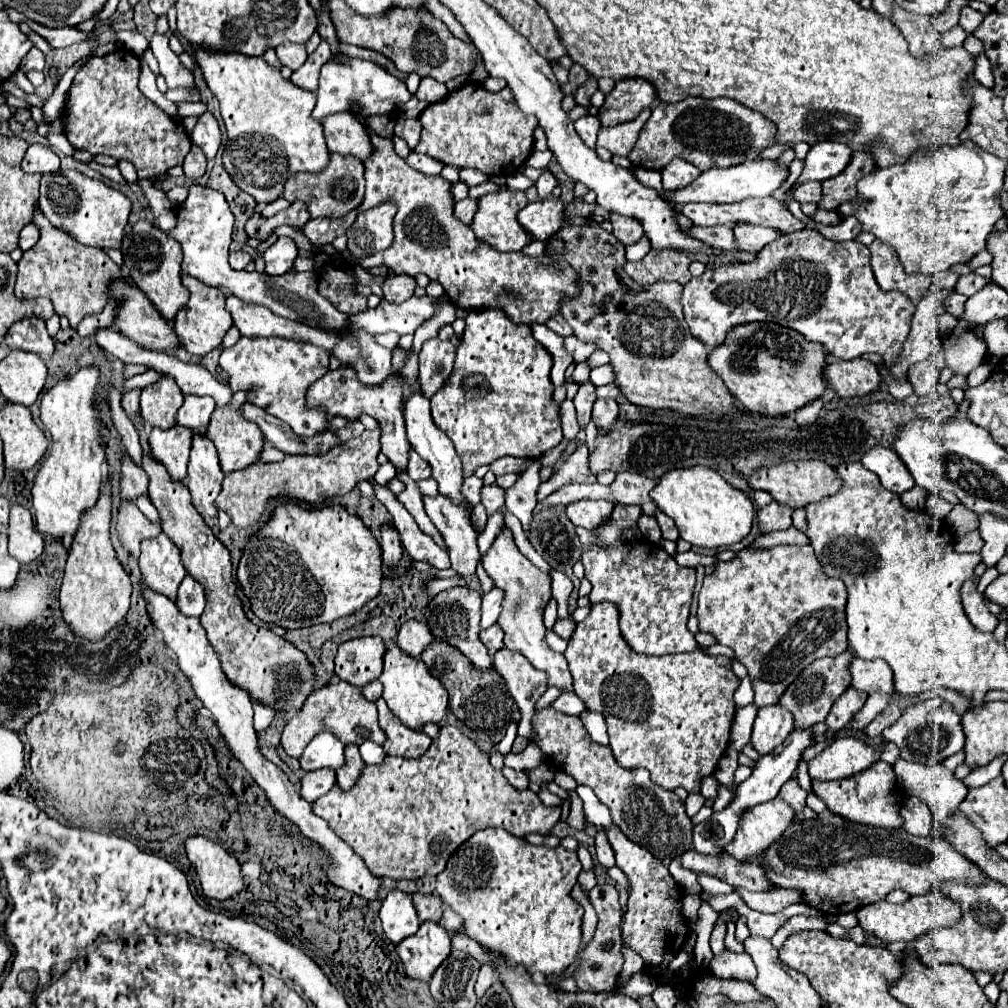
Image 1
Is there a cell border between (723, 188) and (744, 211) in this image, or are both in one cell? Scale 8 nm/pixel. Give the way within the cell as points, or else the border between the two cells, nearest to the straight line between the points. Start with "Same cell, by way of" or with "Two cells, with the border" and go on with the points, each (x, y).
Two cells, with the border (723, 202), (737, 203), (748, 200), (749, 198), (771, 197)

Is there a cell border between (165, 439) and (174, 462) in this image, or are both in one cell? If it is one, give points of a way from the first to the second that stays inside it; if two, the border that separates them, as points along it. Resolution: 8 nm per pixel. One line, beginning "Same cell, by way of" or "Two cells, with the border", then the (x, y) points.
Same cell, by way of (161, 450)

